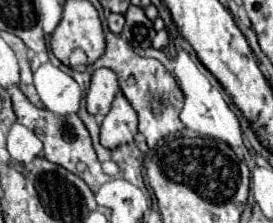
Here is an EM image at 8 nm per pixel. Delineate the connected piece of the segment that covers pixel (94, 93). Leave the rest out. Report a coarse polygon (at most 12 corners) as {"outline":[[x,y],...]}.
{"outline":[[95,70],[87,112],[105,116],[121,88],[113,70]]}

